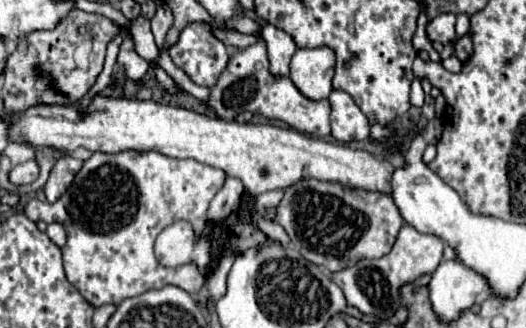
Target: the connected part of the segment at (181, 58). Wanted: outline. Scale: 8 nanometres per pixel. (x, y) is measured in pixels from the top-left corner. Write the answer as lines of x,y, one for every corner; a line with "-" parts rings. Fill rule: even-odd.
207,22
187,24
179,40
169,48
169,56
197,86
215,86
215,80
227,68
229,50
221,48
221,40
213,36

